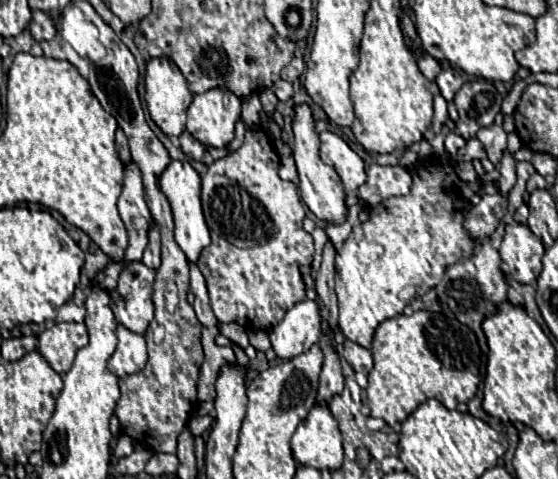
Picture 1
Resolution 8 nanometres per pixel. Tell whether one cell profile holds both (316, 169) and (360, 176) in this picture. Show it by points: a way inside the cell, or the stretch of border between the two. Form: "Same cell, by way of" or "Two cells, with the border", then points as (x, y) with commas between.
Two cells, with the border (319, 135), (321, 142), (319, 149), (320, 158), (326, 164), (334, 167), (344, 185), (344, 190), (348, 194)

